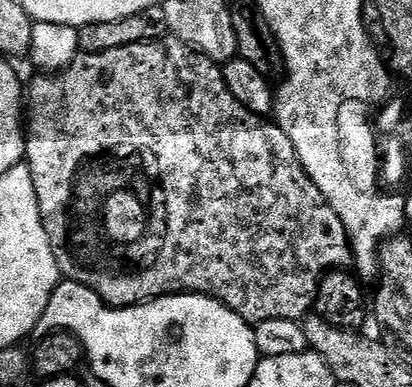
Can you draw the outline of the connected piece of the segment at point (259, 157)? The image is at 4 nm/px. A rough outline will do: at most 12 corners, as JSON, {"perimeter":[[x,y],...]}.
{"perimeter":[[176,38],[27,88],[62,277],[301,322],[353,264]]}

